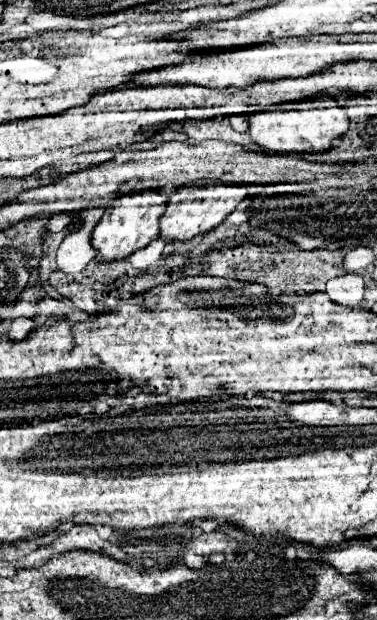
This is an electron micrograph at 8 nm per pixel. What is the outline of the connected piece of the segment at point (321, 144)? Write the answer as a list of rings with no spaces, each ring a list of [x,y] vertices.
[[[320,96],[314,100],[302,100],[286,104],[286,110],[274,112],[258,112],[248,116],[252,140],[274,154],[320,154],[332,148],[332,140],[344,136],[348,132],[348,116],[344,108],[336,104],[330,96]]]

